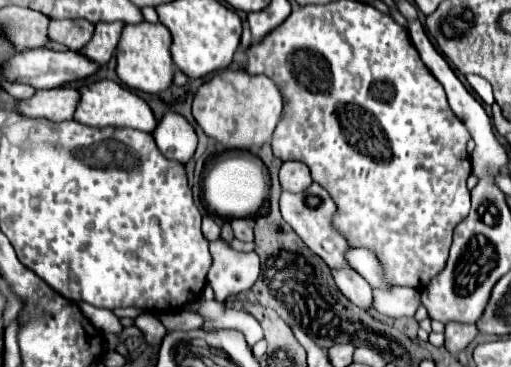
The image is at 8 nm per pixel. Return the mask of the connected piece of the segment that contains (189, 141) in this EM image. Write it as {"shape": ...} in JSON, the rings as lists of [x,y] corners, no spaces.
{"shape":[[[167,112],[159,122],[159,128],[153,132],[153,138],[165,158],[187,164],[197,148],[195,128],[175,112]]]}

